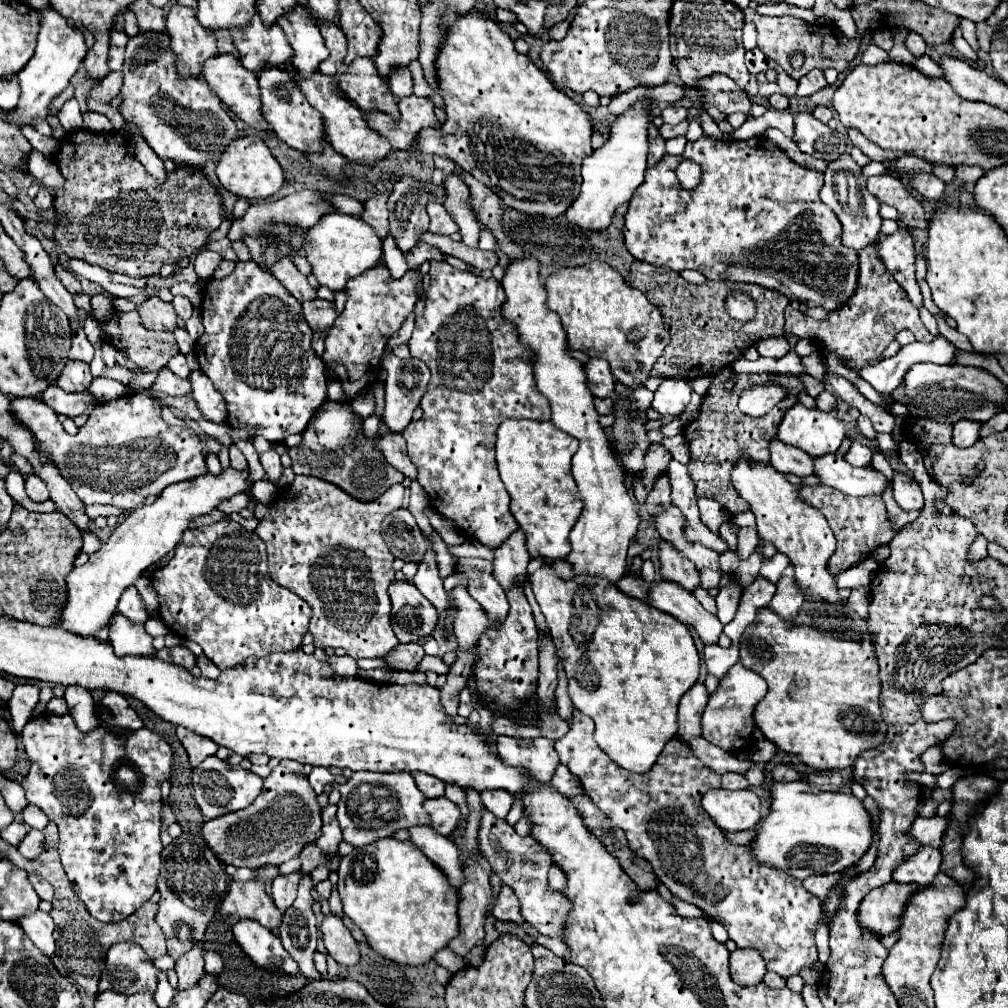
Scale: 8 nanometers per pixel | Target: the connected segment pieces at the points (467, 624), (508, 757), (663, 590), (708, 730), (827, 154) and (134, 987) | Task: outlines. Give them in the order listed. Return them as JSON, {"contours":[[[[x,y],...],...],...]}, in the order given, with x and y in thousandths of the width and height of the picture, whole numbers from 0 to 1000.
{"contours":[[[[459,579],[451,581],[447,585],[449,599],[453,603],[451,617],[449,617],[449,627],[455,637],[455,643],[473,643],[473,637],[481,625],[495,623],[495,619],[487,619],[483,615],[483,607],[475,603],[475,599],[465,591],[463,583]]],[[[495,730],[493,732],[493,746],[495,746],[495,752],[499,754],[499,758],[519,762],[529,774],[545,776],[549,766],[556,758],[554,748],[550,742],[550,736],[543,732],[533,732],[533,736],[523,738],[523,741],[517,736],[518,733],[509,732],[509,730]]],[[[664,575],[644,577],[640,595],[658,607],[664,607],[674,617],[688,621],[699,639],[711,639],[713,629],[717,627],[717,619],[709,609],[703,609],[678,581]]],[[[733,657],[723,665],[723,669],[713,677],[711,687],[703,692],[703,698],[697,706],[697,732],[701,732],[705,738],[717,742],[717,744],[743,744],[745,742],[745,726],[747,726],[747,704],[751,696],[761,688],[759,675],[737,663]]],[[[793,113],[789,117],[789,143],[795,151],[814,157],[814,159],[830,159],[840,143],[838,135],[830,129],[824,129],[820,123],[811,119],[807,113]]],[[[118,935],[108,940],[104,964],[98,972],[98,984],[112,982],[120,986],[154,984],[156,960],[146,950],[140,938],[132,935]]]]}

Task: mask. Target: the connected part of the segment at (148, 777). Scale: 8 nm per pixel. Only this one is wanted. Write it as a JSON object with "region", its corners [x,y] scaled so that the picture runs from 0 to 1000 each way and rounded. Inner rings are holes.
{"region":[[[41,708],[31,712],[23,722],[25,746],[31,754],[29,768],[21,776],[29,798],[39,800],[51,815],[59,819],[59,847],[66,871],[86,899],[90,909],[100,915],[120,915],[132,907],[142,895],[146,895],[156,885],[156,871],[160,863],[160,843],[158,833],[160,823],[160,776],[168,774],[172,768],[172,742],[154,726],[140,722],[138,726],[116,726],[106,730],[104,720],[90,728],[76,724],[74,714],[55,708]],[[118,758],[132,758],[142,770],[142,780],[138,786],[120,784],[112,778],[112,764]]]}

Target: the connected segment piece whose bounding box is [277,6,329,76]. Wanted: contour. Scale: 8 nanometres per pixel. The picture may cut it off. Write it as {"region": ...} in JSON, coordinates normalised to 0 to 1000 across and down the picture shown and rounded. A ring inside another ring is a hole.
{"region":[[[293,6],[293,12],[289,12],[289,16],[281,16],[275,24],[281,28],[289,48],[293,50],[289,63],[299,71],[299,75],[309,75],[326,56],[313,20],[305,16],[303,6]]]}

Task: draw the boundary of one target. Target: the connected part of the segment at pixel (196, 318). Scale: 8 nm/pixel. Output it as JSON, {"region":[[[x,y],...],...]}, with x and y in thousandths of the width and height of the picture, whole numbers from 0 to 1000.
{"region":[[[193,308],[191,313],[184,319],[184,327],[188,329],[188,333],[189,333],[191,339],[201,331],[201,321],[199,321],[199,310],[197,308]]]}

